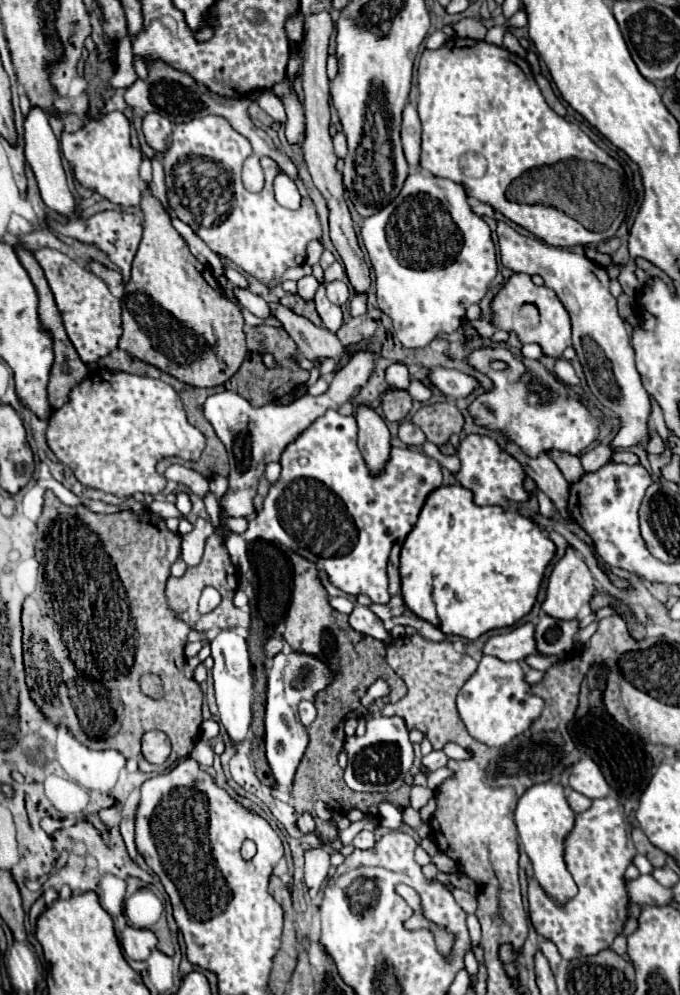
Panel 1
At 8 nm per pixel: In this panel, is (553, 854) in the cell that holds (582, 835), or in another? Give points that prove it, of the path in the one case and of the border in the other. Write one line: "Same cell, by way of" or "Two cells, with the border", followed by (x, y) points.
Two cells, with the border (578, 886), (573, 875), (569, 872), (568, 864), (565, 862), (565, 840), (573, 831), (576, 815)

